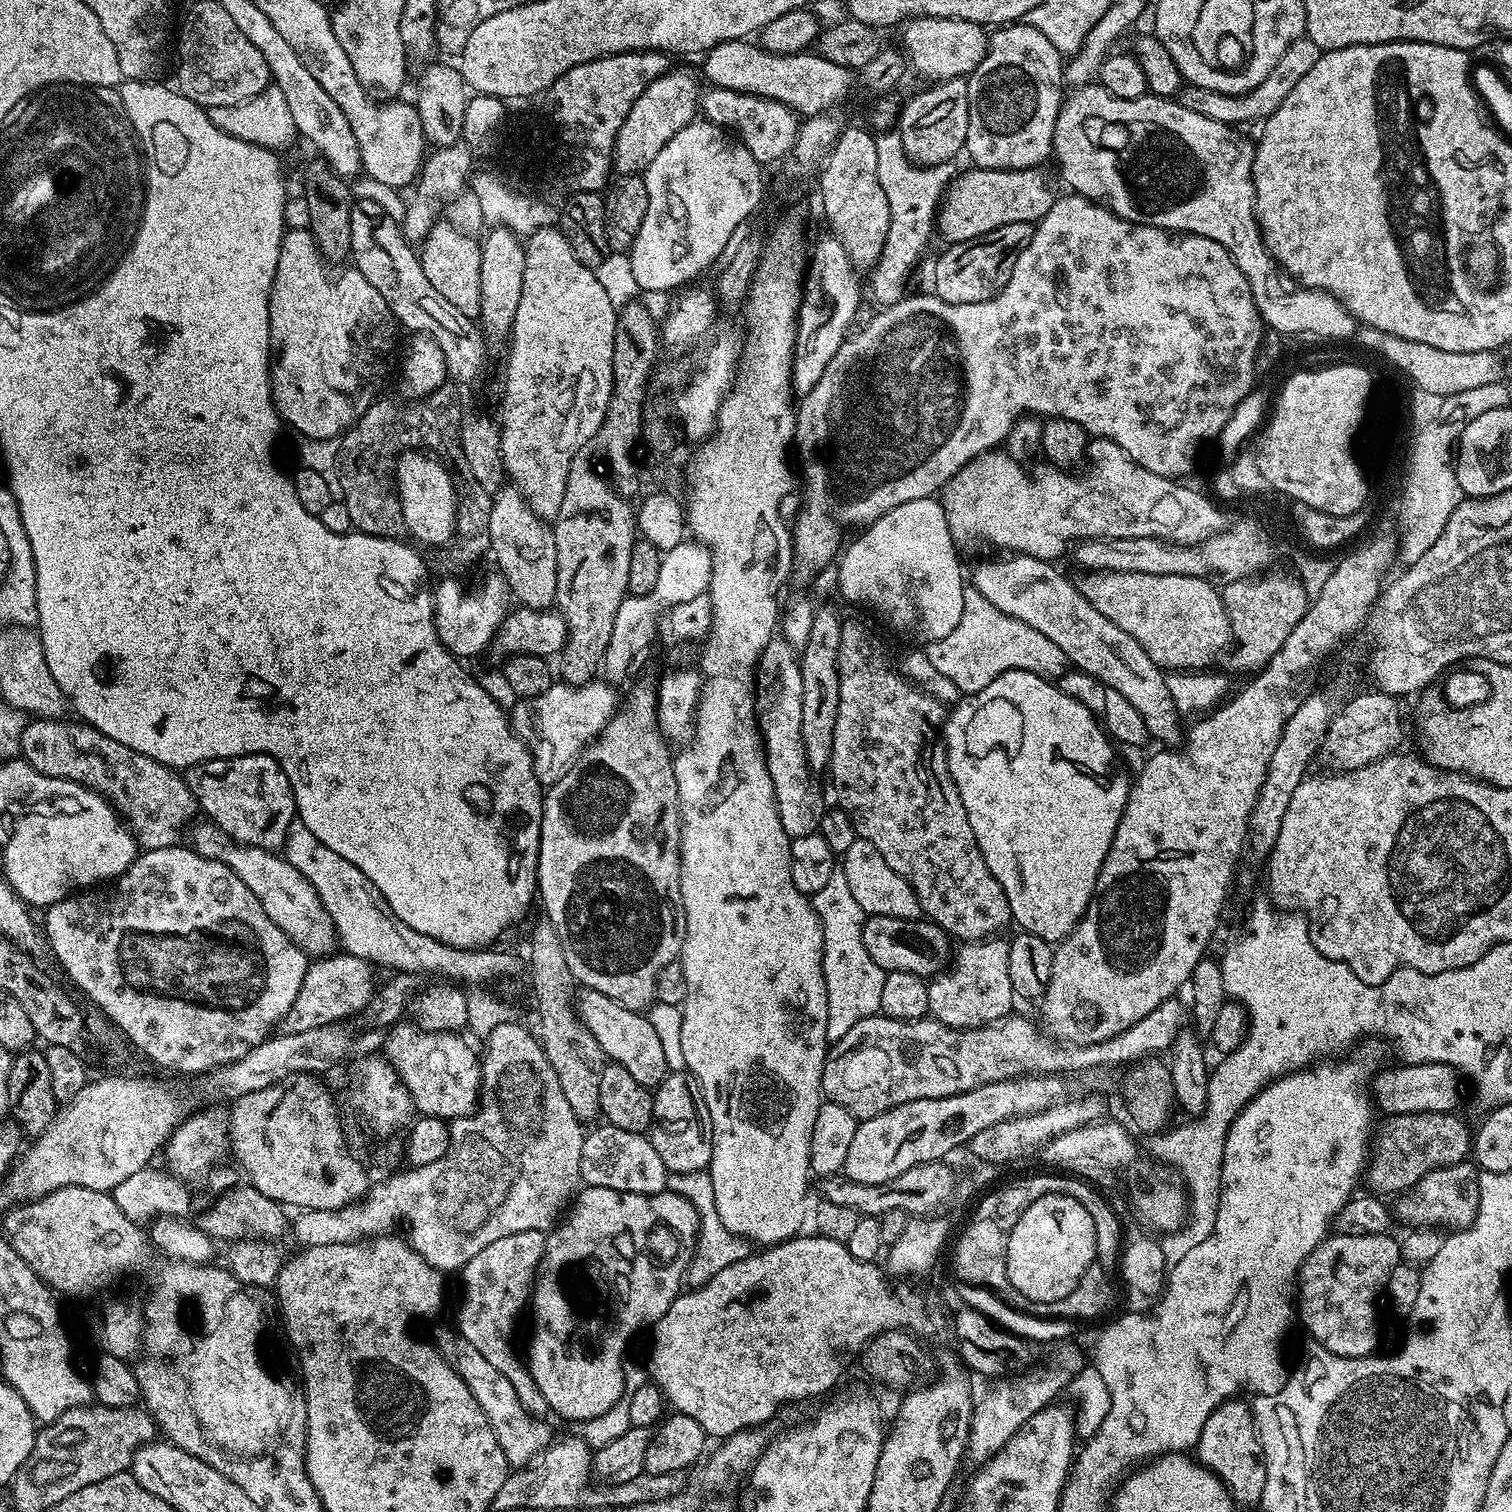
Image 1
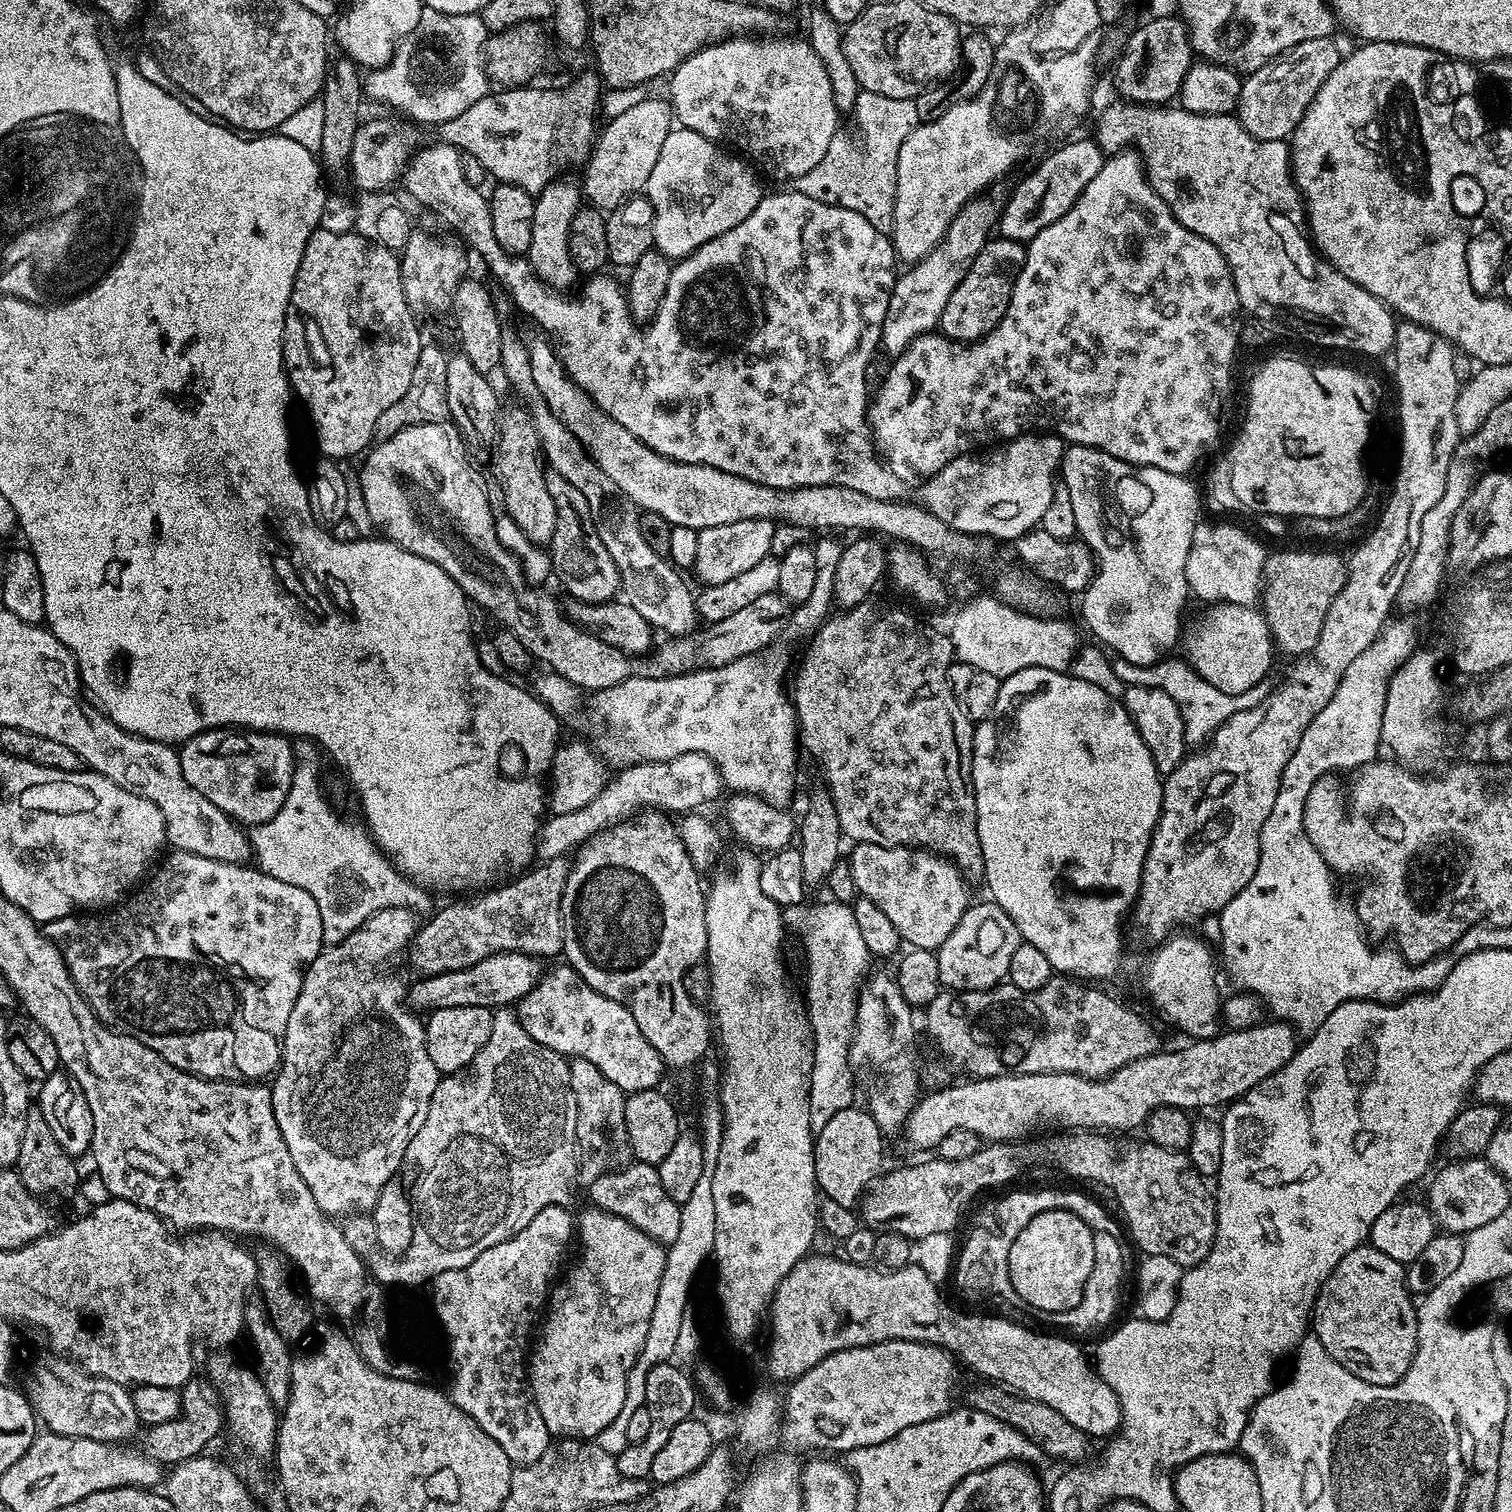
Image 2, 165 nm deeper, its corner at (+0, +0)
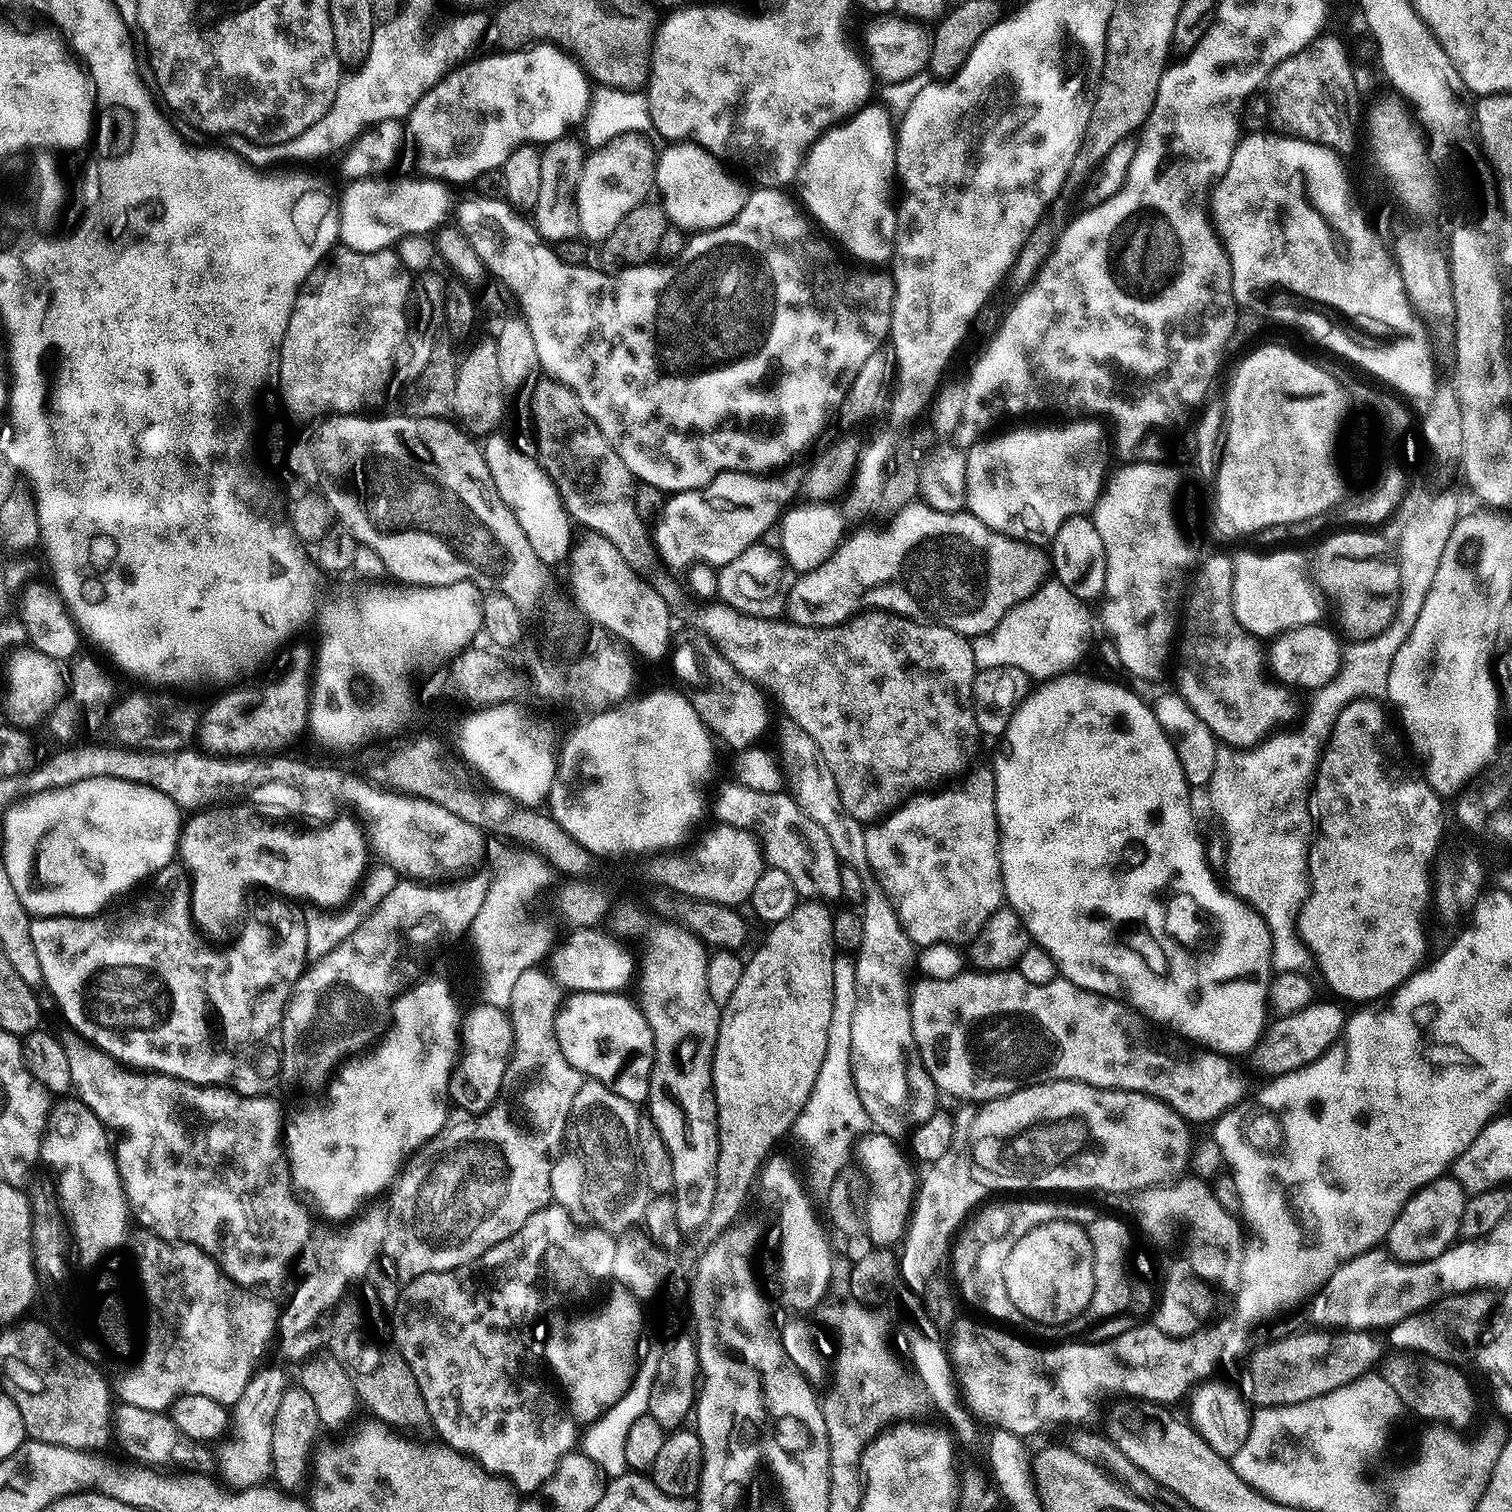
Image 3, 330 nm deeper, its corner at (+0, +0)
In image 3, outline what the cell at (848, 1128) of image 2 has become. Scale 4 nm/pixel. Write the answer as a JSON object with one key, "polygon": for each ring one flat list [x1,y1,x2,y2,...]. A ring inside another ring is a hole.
{"polygon":[[869,1130,854,1144,854,1160,860,1163,864,1176,868,1179,868,1192,872,1197,862,1204,864,1231,877,1248,892,1248,899,1245,908,1230,909,1217,917,1193,918,1178,908,1166,899,1144,884,1132]]}

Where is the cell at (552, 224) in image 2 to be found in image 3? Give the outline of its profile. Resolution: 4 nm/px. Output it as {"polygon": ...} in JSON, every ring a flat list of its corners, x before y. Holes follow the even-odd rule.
{"polygon":[[571,134,559,136,558,139,543,145,540,153,542,182,538,186,538,202,530,213,530,219,535,224,540,239,545,242,574,240,580,236,576,209,576,183,584,165,586,148,577,137,576,140]]}

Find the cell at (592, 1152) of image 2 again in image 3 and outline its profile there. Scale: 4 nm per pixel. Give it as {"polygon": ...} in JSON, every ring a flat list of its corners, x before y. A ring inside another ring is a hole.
{"polygon":[[587,1078,581,1079,578,1086,578,1094,574,1094,574,1104,572,1106,572,1120,573,1126,571,1127,572,1136,576,1141,572,1145,569,1143,566,1150,561,1151,560,1155,556,1157,552,1169,550,1170,550,1190,552,1191,552,1198,555,1203,559,1204,561,1208,565,1208,572,1215,577,1224,581,1226,591,1226,593,1228,601,1228,604,1232,611,1232,613,1234,624,1234,627,1228,629,1230,635,1229,635,1224,645,1219,647,1214,647,1206,651,1202,654,1194,650,1190,650,1186,644,1177,644,1167,640,1161,640,1139,638,1138,638,1122,642,1119,637,1105,626,1102,626,1098,618,1098,618,1094,614,1094,614,1090,610,1090,606,1086,602,1086,602,1082,597,1080,590,1080]]}

